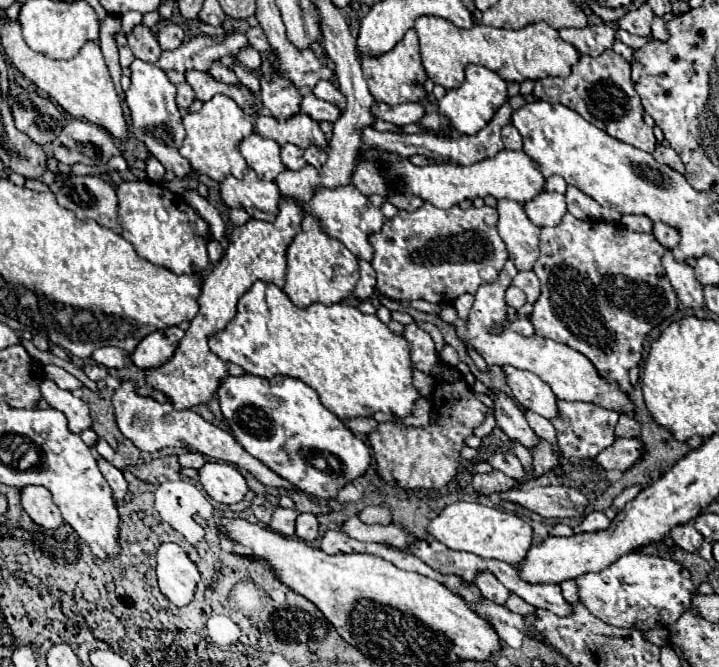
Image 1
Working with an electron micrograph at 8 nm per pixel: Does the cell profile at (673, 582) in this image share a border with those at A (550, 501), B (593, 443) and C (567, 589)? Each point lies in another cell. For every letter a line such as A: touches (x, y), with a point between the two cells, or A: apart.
A: apart
B: apart
C: touches (576, 590)

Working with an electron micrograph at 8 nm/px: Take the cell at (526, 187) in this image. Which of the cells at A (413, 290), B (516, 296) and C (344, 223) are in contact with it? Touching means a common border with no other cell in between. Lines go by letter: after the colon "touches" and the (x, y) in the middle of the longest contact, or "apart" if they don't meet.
A: touches (440, 207)
B: apart
C: touches (359, 190)

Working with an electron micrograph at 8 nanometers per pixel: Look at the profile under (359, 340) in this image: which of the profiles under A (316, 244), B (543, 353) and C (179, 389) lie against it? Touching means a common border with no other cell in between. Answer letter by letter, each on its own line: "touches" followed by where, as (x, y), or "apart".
A: touches (310, 303)
B: apart
C: touches (235, 315)

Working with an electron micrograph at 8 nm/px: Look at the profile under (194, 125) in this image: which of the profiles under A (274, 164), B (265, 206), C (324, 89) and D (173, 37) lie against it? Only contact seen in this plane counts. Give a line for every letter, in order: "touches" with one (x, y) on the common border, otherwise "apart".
A: touches (241, 152)
B: touches (234, 175)
C: apart
D: apart

